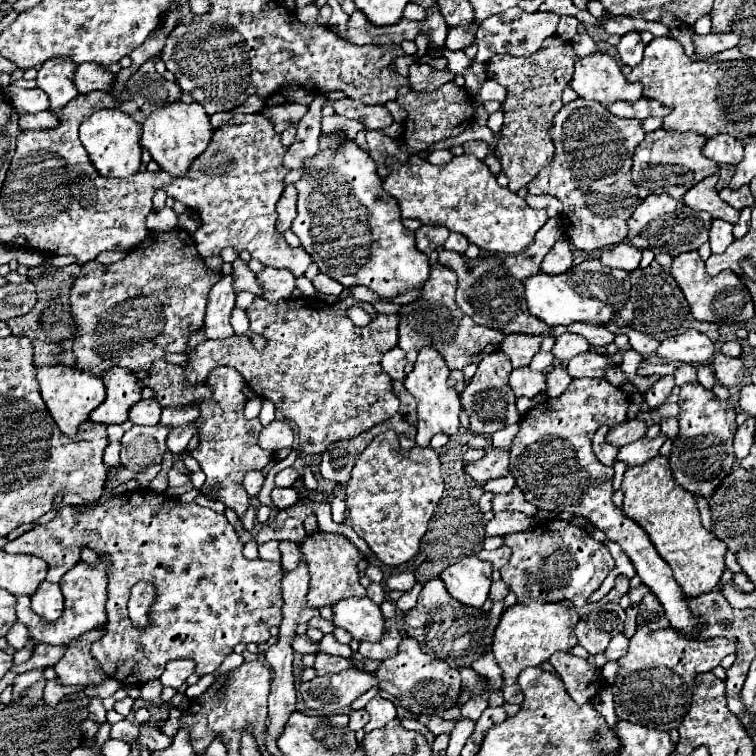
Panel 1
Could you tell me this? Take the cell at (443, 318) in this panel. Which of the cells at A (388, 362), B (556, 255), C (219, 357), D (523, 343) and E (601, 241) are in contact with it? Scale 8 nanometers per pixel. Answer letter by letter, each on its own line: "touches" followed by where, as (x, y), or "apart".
A: touches (401, 348)
B: apart
C: touches (397, 329)
D: touches (501, 342)
E: apart

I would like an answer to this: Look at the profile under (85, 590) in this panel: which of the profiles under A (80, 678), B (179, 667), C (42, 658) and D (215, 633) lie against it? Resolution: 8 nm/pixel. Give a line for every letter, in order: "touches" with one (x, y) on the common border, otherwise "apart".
A: touches (84, 633)
B: apart
C: touches (49, 643)
D: touches (106, 587)

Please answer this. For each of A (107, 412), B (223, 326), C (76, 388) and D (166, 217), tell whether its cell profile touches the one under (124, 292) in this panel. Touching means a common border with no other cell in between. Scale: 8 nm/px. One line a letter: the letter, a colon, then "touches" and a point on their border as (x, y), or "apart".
A: touches (128, 370)
B: touches (207, 299)
C: touches (88, 371)
D: touches (162, 230)

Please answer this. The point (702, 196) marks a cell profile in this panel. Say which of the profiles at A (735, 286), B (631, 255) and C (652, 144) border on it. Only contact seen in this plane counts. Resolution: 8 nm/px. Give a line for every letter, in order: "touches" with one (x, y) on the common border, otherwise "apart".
A: apart
B: apart
C: touches (698, 183)

